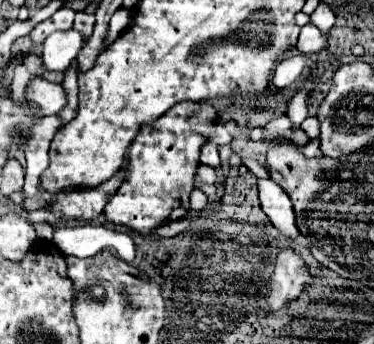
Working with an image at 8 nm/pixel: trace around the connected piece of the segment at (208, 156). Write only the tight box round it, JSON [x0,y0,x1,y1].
[201,143,221,169]

